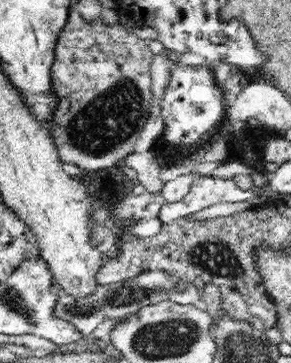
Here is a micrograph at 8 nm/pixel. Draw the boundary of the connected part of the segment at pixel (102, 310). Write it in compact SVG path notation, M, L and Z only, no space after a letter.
M150 272L134 282L116 282L114 284L105 284L98 288L98 292L86 300L74 300L67 296L61 296L58 304L58 315L74 321L76 327L83 337L91 339L96 332L96 328L105 318L122 318L128 314L137 313L142 307L154 303L174 302L181 305L193 304L202 305L202 294L199 294L195 288L187 284L175 284L173 278L165 276L163 272Z

